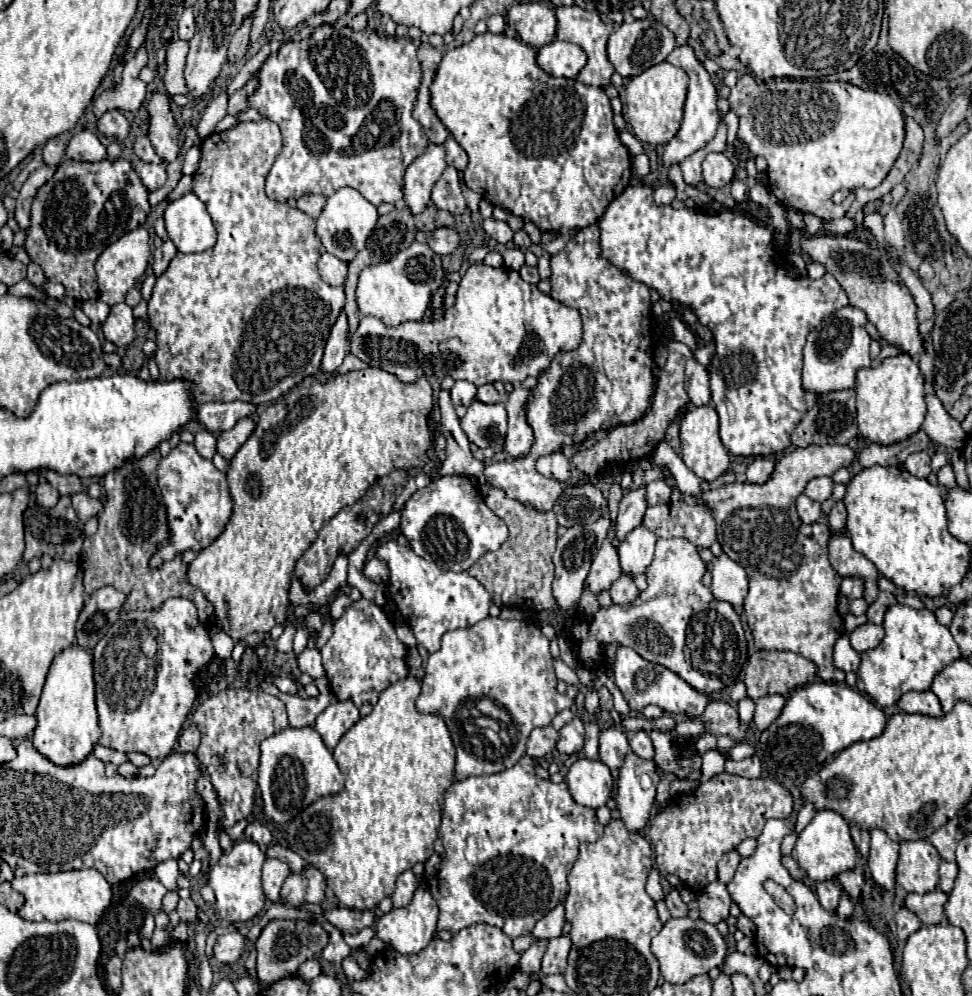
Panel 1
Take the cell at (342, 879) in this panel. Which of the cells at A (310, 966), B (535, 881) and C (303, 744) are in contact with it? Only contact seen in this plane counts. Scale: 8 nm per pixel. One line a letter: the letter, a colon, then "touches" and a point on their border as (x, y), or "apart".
A: apart
B: touches (441, 809)
C: touches (323, 795)

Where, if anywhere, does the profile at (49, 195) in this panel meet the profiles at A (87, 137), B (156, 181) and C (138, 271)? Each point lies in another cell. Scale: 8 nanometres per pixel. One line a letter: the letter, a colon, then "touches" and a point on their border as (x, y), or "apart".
A: touches (84, 161)
B: touches (140, 180)
C: touches (103, 251)

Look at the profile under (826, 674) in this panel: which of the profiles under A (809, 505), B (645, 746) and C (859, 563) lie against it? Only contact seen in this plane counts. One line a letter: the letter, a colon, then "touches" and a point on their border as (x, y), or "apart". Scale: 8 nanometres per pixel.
A: touches (797, 512)
B: apart
C: touches (829, 558)

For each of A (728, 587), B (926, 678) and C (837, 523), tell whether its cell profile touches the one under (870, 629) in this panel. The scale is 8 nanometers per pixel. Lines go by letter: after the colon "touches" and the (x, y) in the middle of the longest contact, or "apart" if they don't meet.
A: apart
B: touches (878, 643)
C: apart

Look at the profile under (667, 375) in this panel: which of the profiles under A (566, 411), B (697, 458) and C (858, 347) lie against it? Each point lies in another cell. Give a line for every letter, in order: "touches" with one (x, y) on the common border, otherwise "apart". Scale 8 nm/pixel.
A: touches (645, 410)
B: touches (684, 411)
C: apart

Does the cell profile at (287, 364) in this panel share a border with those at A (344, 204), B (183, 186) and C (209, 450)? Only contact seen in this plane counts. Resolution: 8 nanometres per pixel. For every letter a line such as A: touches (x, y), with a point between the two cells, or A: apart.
A: touches (317, 235)
B: touches (192, 183)
C: apart

